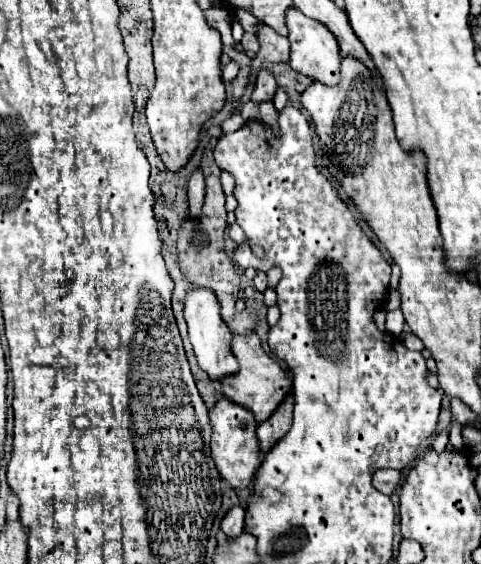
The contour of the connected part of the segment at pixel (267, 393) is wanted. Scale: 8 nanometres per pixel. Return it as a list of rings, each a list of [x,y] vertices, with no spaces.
[[[249,332],[249,334],[233,334],[231,350],[233,350],[235,358],[239,360],[239,372],[235,372],[233,376],[219,378],[217,382],[221,384],[221,392],[229,400],[239,402],[245,408],[249,408],[253,412],[253,416],[255,416],[255,422],[259,424],[259,422],[267,420],[273,414],[273,410],[279,406],[279,402],[291,390],[291,382],[287,380],[287,374],[281,370],[281,366],[263,352],[257,334],[253,334],[253,332]]]

